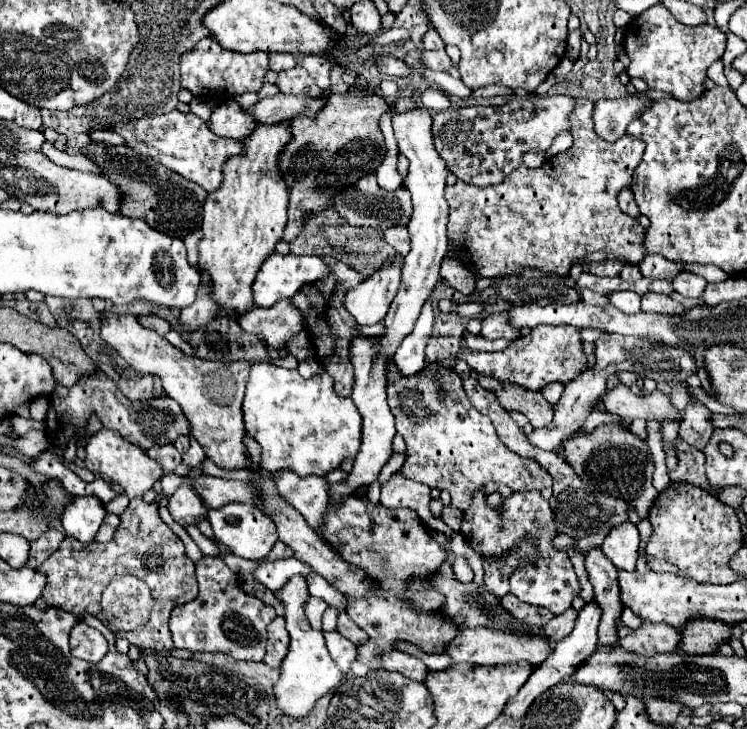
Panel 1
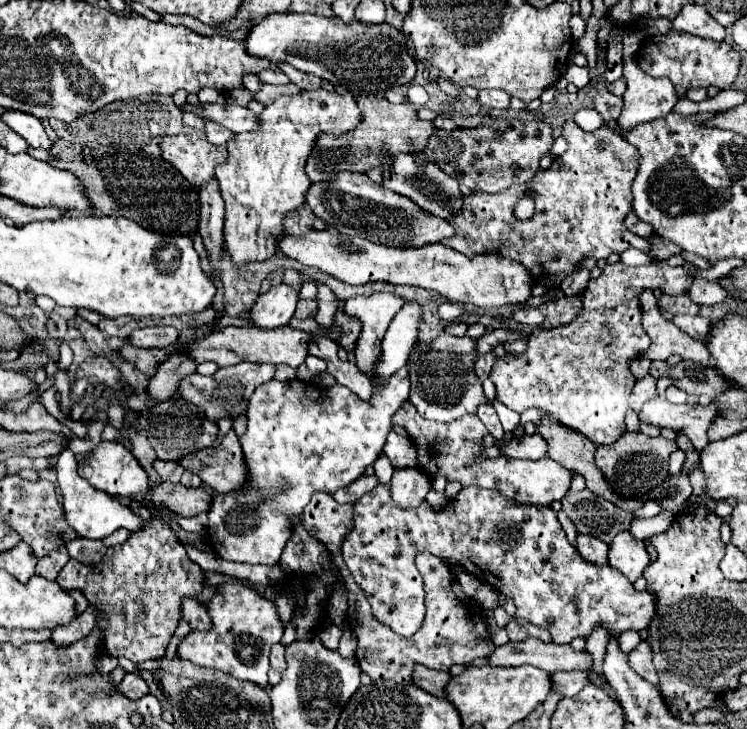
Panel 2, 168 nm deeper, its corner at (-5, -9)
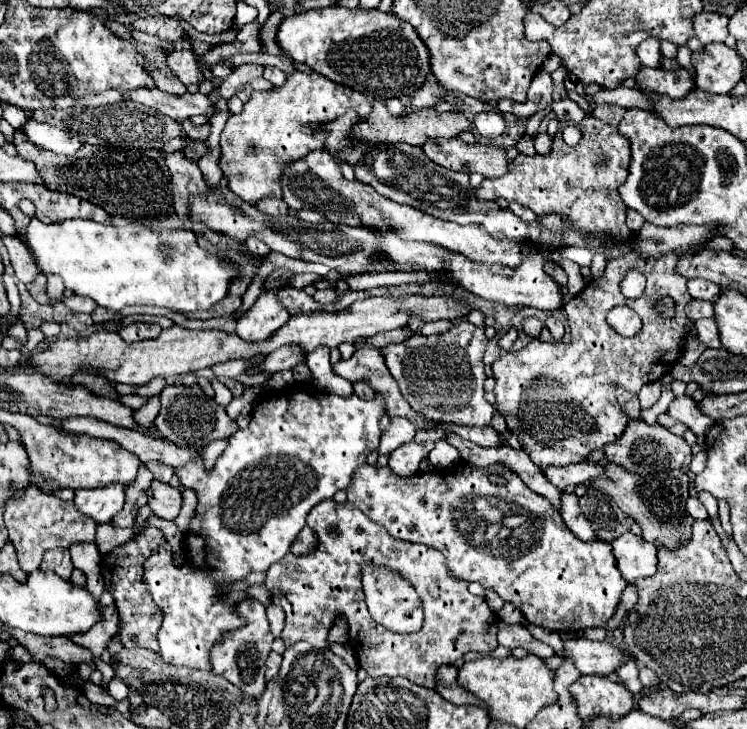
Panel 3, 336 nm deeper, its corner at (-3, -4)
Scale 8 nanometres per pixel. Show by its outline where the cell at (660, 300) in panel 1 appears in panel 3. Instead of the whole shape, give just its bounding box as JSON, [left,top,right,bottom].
[695,318,721,348]

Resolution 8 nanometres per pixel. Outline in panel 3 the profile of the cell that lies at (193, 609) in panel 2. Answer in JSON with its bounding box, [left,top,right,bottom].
[145,386,385,670]

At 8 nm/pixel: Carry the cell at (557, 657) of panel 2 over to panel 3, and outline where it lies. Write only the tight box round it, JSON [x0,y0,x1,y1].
[565,638,629,674]

